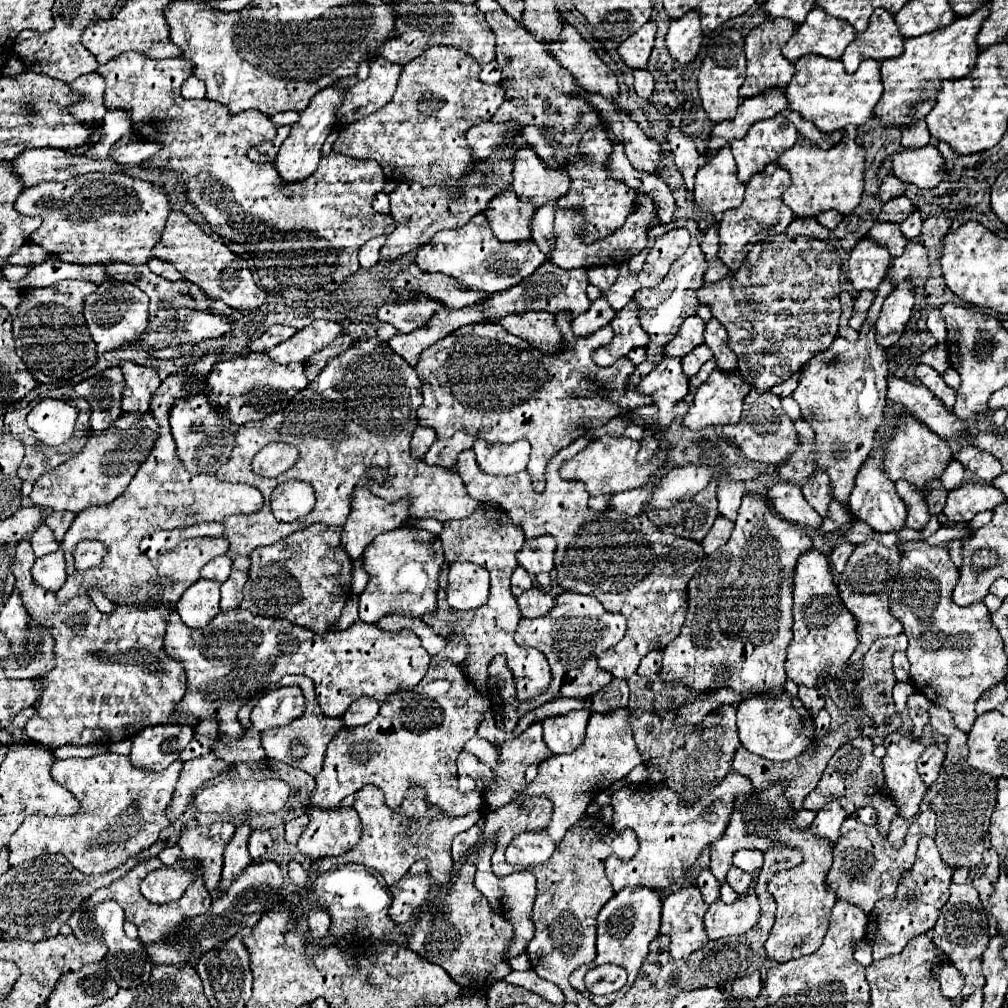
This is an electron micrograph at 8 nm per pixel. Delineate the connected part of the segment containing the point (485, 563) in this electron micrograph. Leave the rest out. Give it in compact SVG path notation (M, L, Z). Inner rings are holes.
M480 503L478 511L466 519L450 521L444 525L444 531L440 533L440 541L444 547L444 565L440 573L440 591L438 591L438 613L424 615L424 623L430 625L436 635L452 641L452 643L468 643L470 653L464 661L464 675L474 683L478 691L486 691L488 683L488 663L494 655L514 651L514 633L518 627L518 621L522 619L516 597L510 591L510 575L516 569L516 551L524 543L522 529L514 527L508 513L502 509L492 509ZM454 561L474 561L482 565L490 573L490 597L486 605L472 611L454 611L446 603L446 575L448 567Z

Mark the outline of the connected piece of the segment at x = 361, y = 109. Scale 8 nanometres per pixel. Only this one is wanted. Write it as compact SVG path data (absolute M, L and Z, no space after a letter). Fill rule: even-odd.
M378 57L370 63L370 75L364 81L358 81L354 87L346 91L344 103L338 109L338 125L336 131L330 133L322 147L322 155L328 155L332 151L332 143L338 137L338 131L344 129L346 125L354 123L356 119L362 119L364 115L370 115L384 107L398 85L398 75L402 73L400 65L388 63L386 59Z

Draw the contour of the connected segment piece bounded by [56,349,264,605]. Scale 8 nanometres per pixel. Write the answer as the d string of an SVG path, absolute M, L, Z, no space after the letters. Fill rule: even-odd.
M220 349L210 351L210 353L200 353L196 363L190 363L184 371L170 375L154 391L148 411L154 415L158 423L158 439L154 441L150 455L146 457L146 461L142 463L134 479L130 481L128 489L120 497L116 497L110 505L84 509L72 521L70 529L64 535L64 541L60 543L60 547L64 549L66 575L68 575L66 583L56 593L60 599L88 595L92 587L100 587L102 593L116 605L140 605L146 597L154 597L152 589L158 587L154 581L158 577L168 577L174 581L174 585L160 589L156 597L160 597L164 603L176 603L182 597L182 593L200 579L200 569L214 557L220 557L228 551L228 543L224 539L210 539L210 537L188 539L180 543L176 549L168 551L166 555L158 559L148 559L138 549L142 537L152 535L154 531L160 531L160 529L180 529L180 527L202 523L202 521L222 521L226 515L234 515L234 513L248 515L248 513L256 513L262 509L264 499L254 487L238 485L238 483L224 483L224 481L218 481L214 475L204 475L204 473L192 475L182 467L182 463L174 455L176 445L174 445L170 423L168 423L170 407L174 407L178 399L198 393L196 387L188 385L188 381L206 379L206 373L214 367L220 355L222 355ZM82 539L102 541L108 547L108 555L98 567L78 573L74 569L72 551L76 543Z

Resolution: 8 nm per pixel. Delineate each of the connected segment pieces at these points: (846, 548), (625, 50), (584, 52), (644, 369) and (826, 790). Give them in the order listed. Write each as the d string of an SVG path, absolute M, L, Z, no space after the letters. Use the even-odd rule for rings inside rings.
M842 543L842 545L838 545L838 547L830 553L830 563L832 563L832 569L834 569L834 571L838 571L838 573L844 571L844 565L846 565L848 557L852 555L854 547L856 547L854 543Z
M648 21L634 35L630 35L626 41L620 43L618 53L630 69L646 69L652 47L654 47L654 21Z
M562 23L560 37L548 43L548 53L574 75L582 89L590 93L600 93L608 99L618 97L616 75L570 23Z
M676 221L674 227L686 227L692 235L692 243L688 247L688 251L678 257L674 261L674 265L670 267L668 275L664 277L664 281L654 287L654 289L646 289L646 291L636 291L634 295L634 301L638 303L638 319L640 319L640 325L642 329L648 333L650 337L650 343L646 345L646 361L640 363L634 373L630 375L630 385L638 385L642 377L646 377L664 357L664 351L662 347L666 347L666 343L670 343L670 339L674 339L674 335L678 333L678 327L682 325L682 321L690 315L696 315L700 303L696 299L696 291L704 285L704 273L706 273L706 259L704 259L704 253L700 251L700 245L698 245L698 223L696 221Z
M858 737L848 741L844 747L840 747L834 757L828 761L828 767L820 779L820 783L816 785L816 789L804 799L804 809L810 811L820 811L826 803L838 799L838 803L842 803L842 809L846 813L854 813L860 807L874 807L878 813L878 821L876 827L880 831L882 837L888 837L888 829L892 819L896 817L896 805L890 797L890 791L886 791L886 783L884 783L884 773L882 773L882 761L874 757L872 753L874 745L870 737Z

